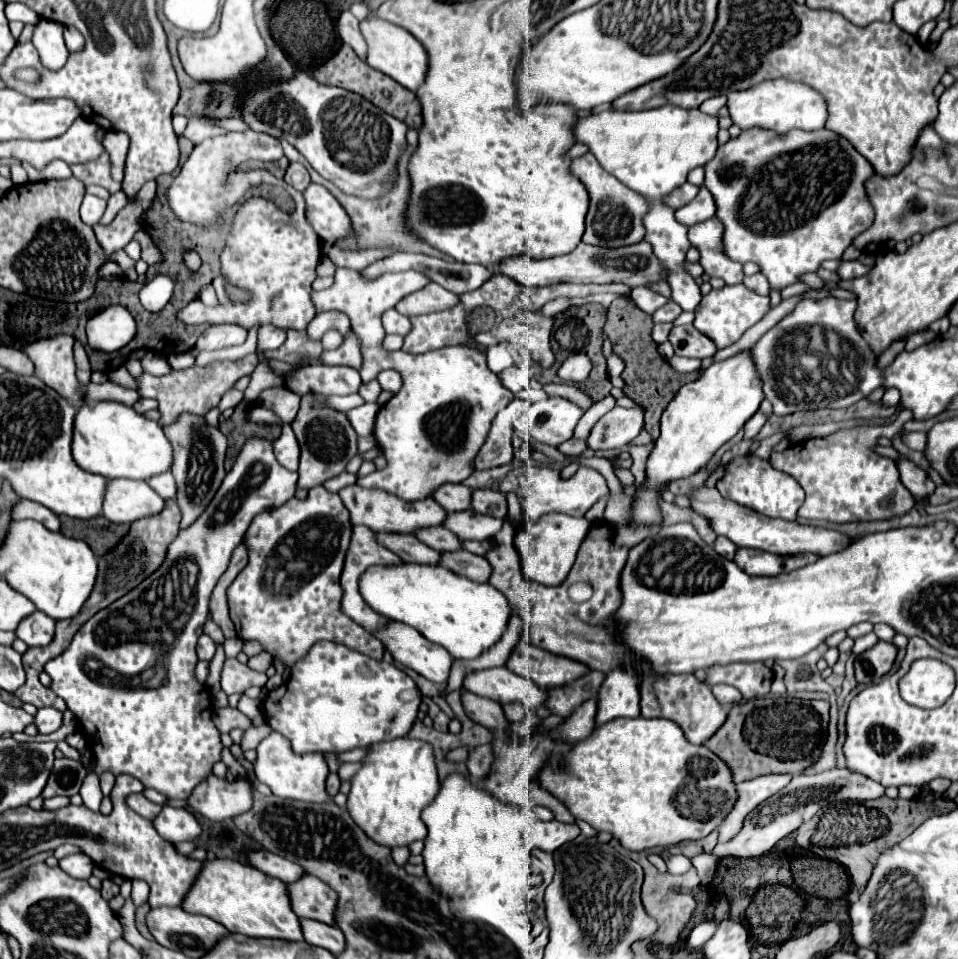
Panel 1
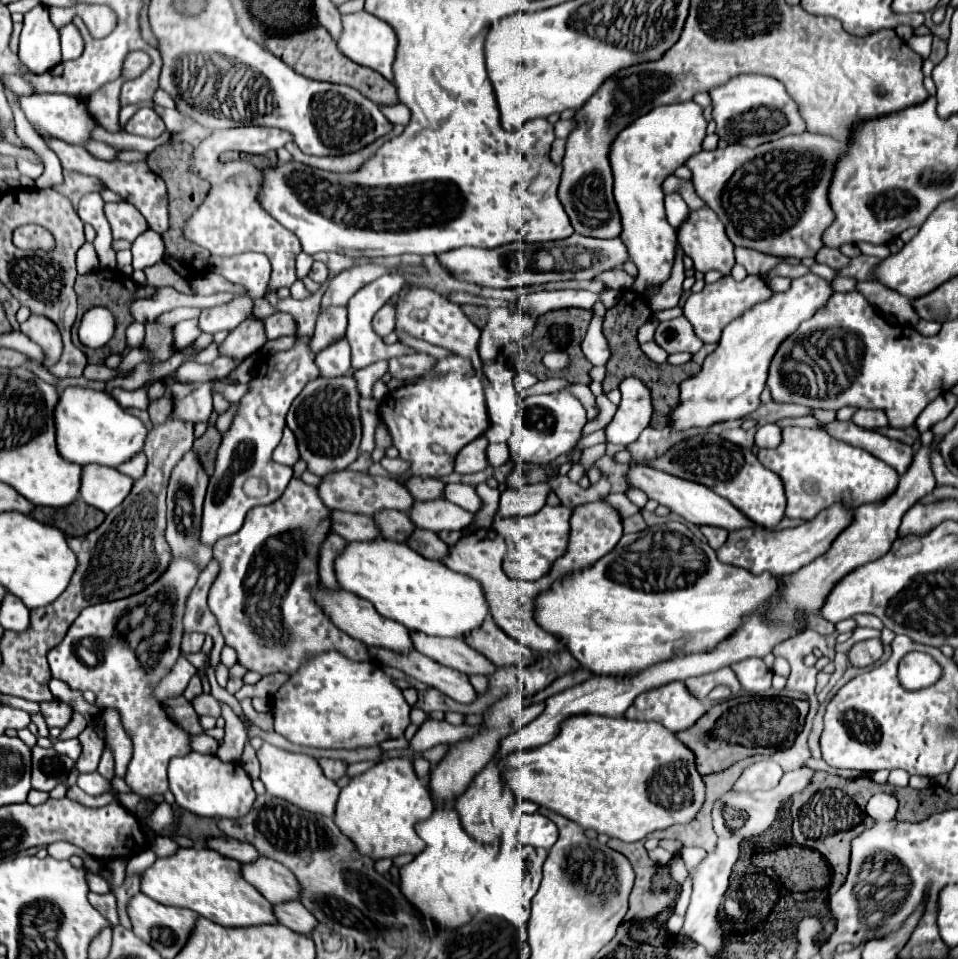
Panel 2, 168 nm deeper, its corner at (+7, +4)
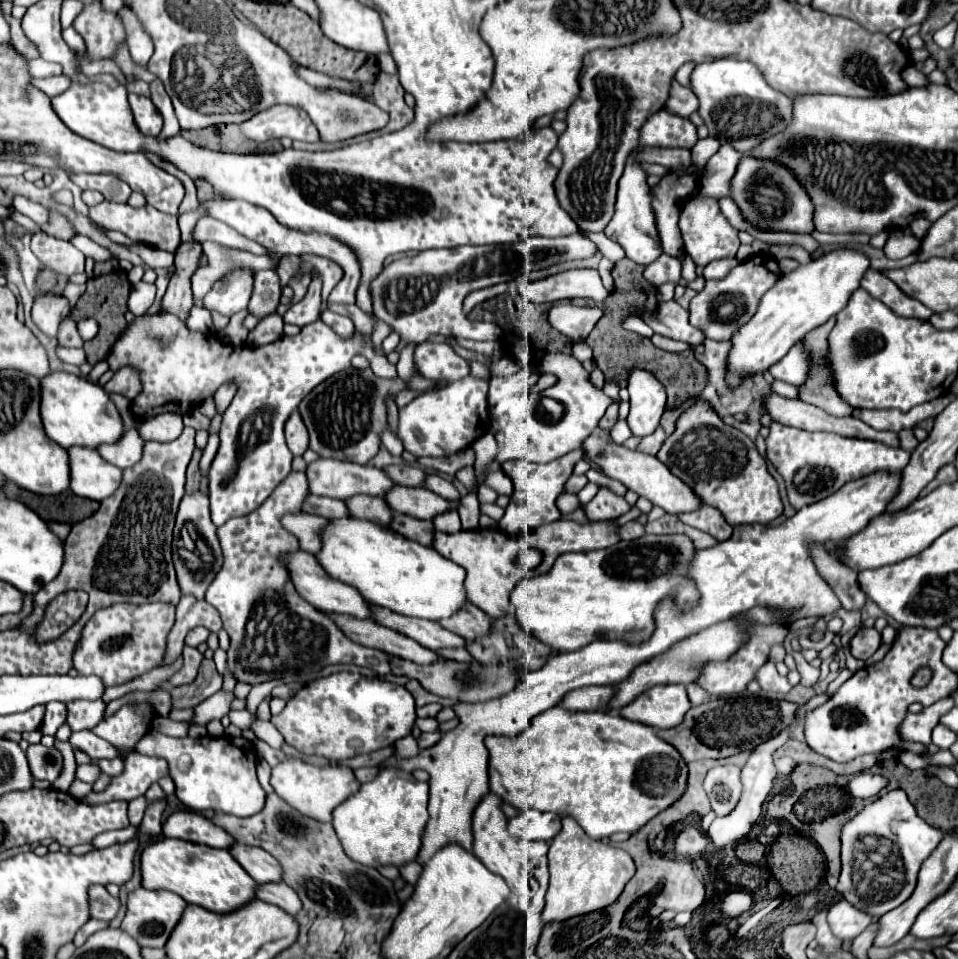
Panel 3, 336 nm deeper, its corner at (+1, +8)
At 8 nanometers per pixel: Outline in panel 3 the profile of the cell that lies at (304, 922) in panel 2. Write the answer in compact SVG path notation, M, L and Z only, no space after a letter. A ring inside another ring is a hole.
M285 882L259 884L259 900L275 904L275 906L279 906L281 910L285 910L291 916L295 916L301 910L299 896Z

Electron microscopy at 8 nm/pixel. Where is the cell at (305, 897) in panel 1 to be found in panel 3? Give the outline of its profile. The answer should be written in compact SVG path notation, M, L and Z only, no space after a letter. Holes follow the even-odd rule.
M237 844L229 848L231 856L245 868L245 872L255 878L255 882L281 882L283 872L279 862L265 850L255 846Z

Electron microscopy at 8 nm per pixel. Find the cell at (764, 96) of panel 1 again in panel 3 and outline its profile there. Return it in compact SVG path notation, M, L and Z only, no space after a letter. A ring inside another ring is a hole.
M719 58L693 68L691 90L699 100L697 112L709 128L711 138L721 144L729 142L735 150L745 154L791 122L791 100L763 80L763 74L751 62L735 58Z

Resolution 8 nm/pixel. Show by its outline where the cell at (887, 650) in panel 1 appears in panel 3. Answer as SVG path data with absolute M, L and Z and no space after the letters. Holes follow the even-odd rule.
M859 628L859 632L851 638L851 654L859 660L867 660L881 644L881 634L875 628Z

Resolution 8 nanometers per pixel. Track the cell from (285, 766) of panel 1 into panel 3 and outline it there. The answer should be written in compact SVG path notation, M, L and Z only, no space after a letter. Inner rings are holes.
M287 760L277 764L271 774L271 786L291 808L307 814L307 818L315 818L317 822L331 822L333 810L355 794L355 790L359 790L359 782L349 768L319 768L303 760Z

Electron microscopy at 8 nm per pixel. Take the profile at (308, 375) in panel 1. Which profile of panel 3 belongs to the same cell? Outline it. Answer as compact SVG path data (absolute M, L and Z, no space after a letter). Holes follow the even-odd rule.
M325 310L325 312L321 314L321 320L323 320L325 324L329 324L339 336L343 336L343 338L351 338L353 328L355 328L351 318L341 316L341 314L335 314L335 312L331 312L331 310Z

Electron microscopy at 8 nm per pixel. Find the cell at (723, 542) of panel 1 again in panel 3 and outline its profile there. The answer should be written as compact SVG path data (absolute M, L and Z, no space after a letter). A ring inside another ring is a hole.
M705 504L699 506L699 510L693 510L691 514L679 514L679 520L687 526L693 526L697 530L711 534L715 540L727 540L733 532L733 528L725 522L723 514Z

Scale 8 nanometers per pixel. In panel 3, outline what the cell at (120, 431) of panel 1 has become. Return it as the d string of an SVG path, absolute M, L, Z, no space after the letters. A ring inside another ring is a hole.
M49 372L41 382L43 390L39 412L43 414L43 430L59 446L97 448L99 444L117 442L123 436L125 430L121 426L121 416L117 414L109 394L99 384L69 372Z

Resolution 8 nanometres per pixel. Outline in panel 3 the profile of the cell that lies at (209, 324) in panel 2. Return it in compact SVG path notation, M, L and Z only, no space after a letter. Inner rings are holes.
M239 268L219 278L205 294L205 308L217 310L225 316L233 316L235 312L247 308L253 290L253 276L253 270Z

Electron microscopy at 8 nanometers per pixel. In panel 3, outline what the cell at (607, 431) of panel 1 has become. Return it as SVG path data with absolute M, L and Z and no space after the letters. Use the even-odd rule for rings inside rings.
M631 370L627 390L631 394L631 410L627 416L631 432L635 436L653 434L665 412L665 388L647 370Z

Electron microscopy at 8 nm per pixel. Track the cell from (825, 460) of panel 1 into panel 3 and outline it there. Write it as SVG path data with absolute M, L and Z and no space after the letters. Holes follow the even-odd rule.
M771 422L771 432L767 436L767 460L783 476L789 502L797 510L831 496L843 484L875 470L899 472L907 466L909 456L911 454L899 446L883 446L881 442L845 438L831 432L807 432L779 422Z

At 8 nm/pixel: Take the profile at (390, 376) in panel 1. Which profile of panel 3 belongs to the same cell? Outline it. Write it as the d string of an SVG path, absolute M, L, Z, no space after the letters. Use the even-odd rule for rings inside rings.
M423 342L423 346L417 346L415 366L425 378L433 382L455 382L469 376L469 364L459 354L455 354L449 342Z

